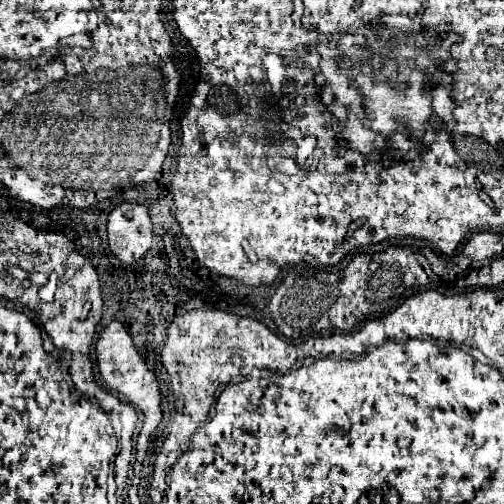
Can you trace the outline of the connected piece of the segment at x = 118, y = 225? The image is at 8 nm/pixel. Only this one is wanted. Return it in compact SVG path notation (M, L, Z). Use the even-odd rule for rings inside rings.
M123 203L109 213L109 249L121 263L139 261L151 247L151 219L143 205Z

